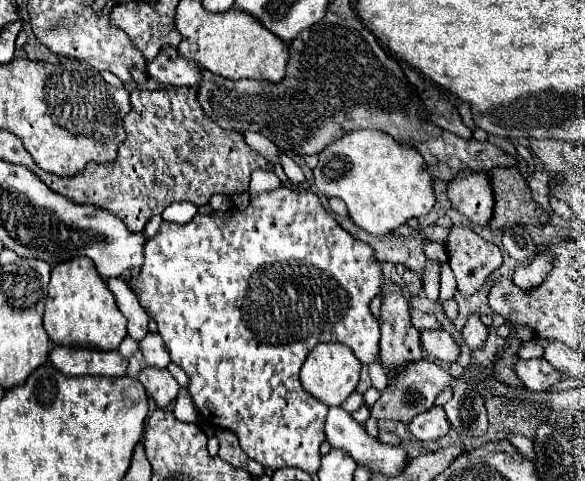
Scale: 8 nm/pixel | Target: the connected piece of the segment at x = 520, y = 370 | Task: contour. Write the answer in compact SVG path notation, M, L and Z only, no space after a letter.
M544 357L528 359L528 361L520 359L516 363L516 375L518 375L520 383L532 391L550 391L550 387L556 385L558 381L562 381L562 377L564 377L562 371L558 371Z

